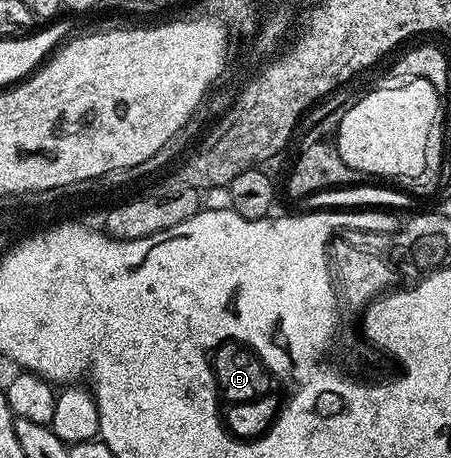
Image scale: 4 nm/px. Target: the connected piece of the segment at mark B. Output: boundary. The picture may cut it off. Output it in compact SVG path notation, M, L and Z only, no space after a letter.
M228 336L226 342L216 344L210 350L210 356L216 356L212 398L216 400L214 411L217 425L226 430L232 440L267 436L277 424L281 405L288 400L290 390L286 388L285 379L278 377L271 367L265 366L263 355L246 344L246 340Z

